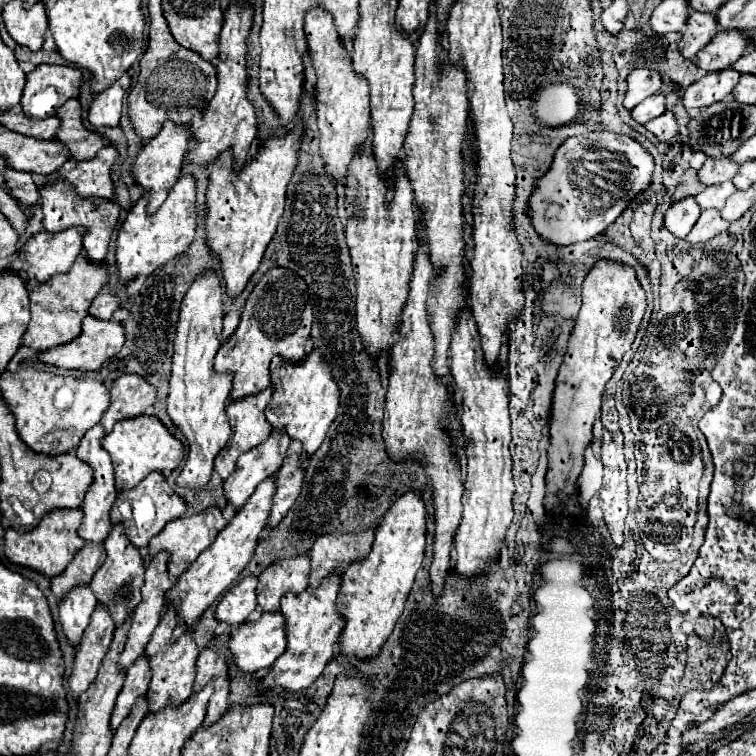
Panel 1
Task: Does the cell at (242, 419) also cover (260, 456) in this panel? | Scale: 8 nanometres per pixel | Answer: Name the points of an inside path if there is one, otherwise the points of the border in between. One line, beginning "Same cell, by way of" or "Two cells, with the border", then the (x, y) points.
Two cells, with the border (225, 479), (234, 471), (238, 458), (244, 452), (248, 452), (248, 450), (259, 446), (264, 440), (267, 440), (274, 428)

